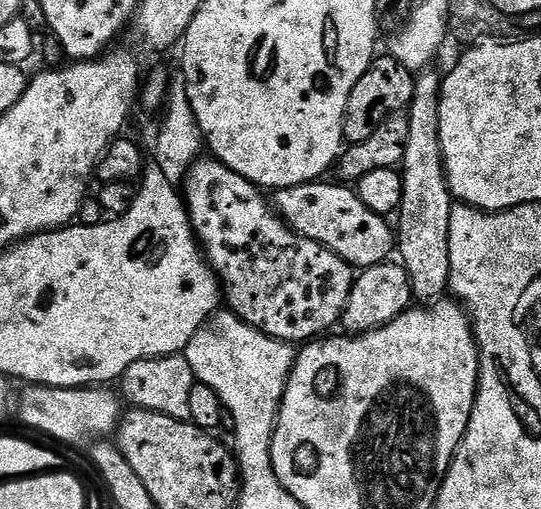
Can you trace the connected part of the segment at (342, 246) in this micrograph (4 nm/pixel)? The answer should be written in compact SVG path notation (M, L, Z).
M318 179L307 185L296 185L294 189L278 189L272 194L272 204L296 233L327 247L358 270L390 260L395 253L394 226L365 206L348 184L328 185L327 182Z

